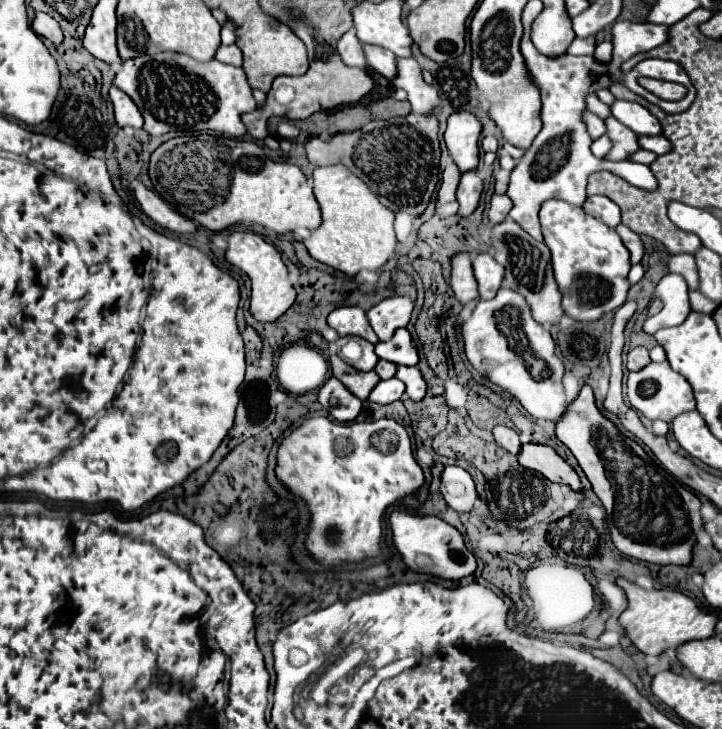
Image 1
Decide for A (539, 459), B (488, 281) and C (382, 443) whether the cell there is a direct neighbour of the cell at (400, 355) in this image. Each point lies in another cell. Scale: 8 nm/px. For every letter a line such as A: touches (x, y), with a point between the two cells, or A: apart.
A: apart
B: apart
C: apart

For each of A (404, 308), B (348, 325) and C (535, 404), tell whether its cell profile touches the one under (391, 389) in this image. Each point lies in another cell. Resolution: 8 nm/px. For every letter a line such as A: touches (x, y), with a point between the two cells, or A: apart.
A: apart
B: apart
C: apart

